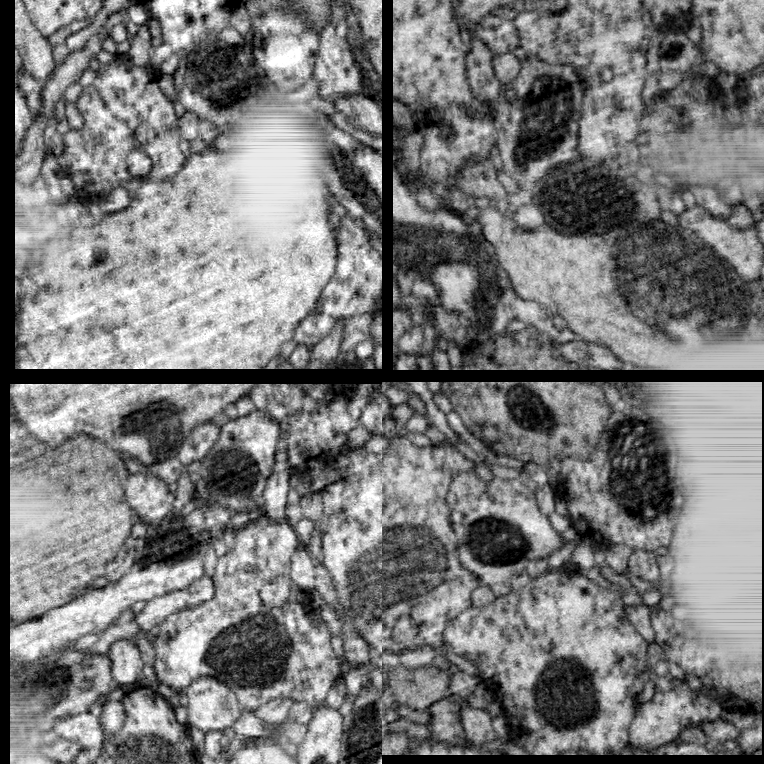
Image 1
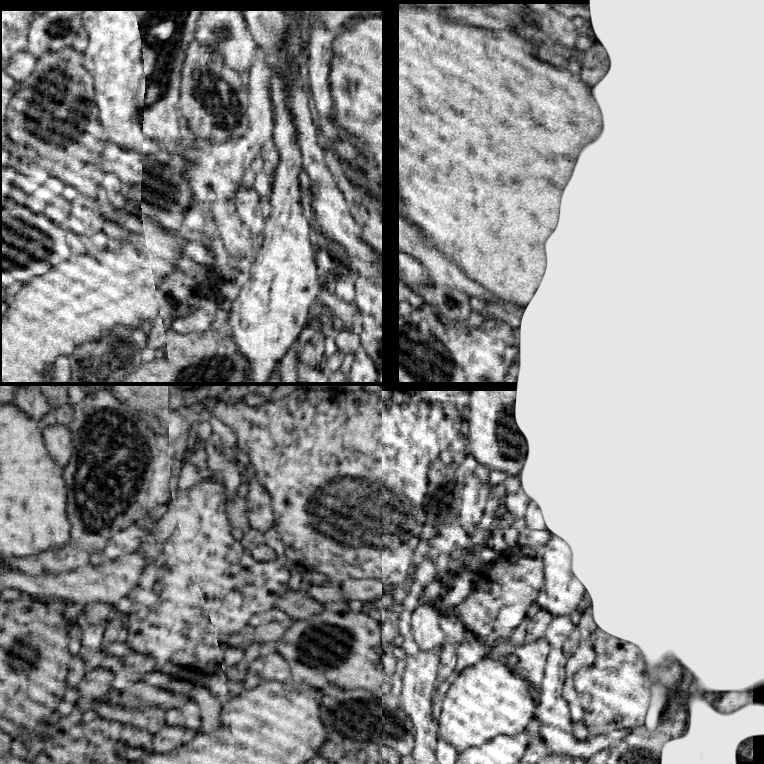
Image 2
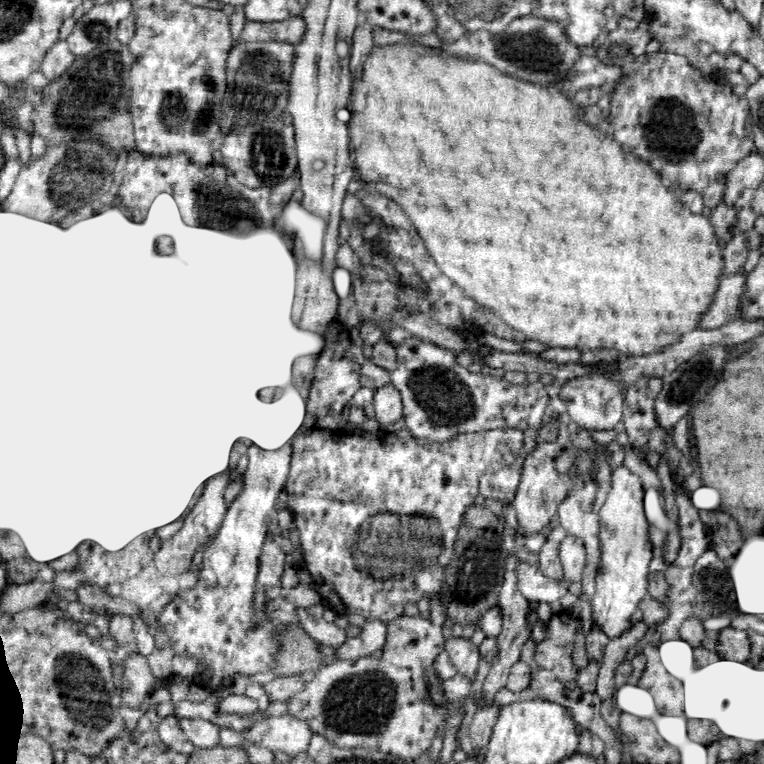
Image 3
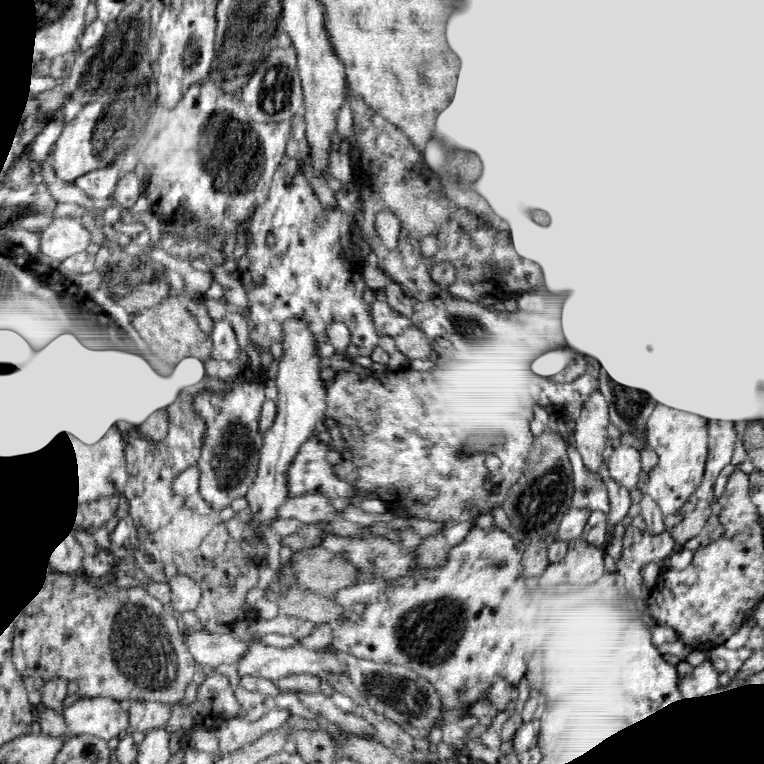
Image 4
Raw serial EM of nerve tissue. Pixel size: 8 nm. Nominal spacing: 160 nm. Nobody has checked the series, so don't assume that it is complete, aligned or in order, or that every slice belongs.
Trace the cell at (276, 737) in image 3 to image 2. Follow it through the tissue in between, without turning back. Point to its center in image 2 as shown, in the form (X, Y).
(271, 667)

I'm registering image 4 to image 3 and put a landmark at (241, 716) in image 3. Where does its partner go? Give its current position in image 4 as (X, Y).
(294, 640)

